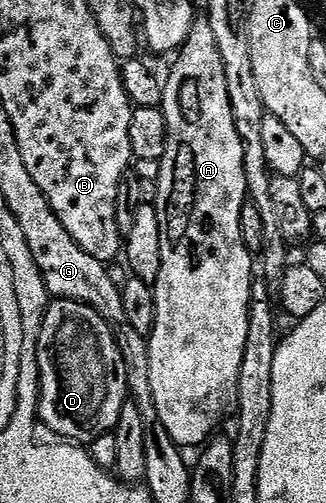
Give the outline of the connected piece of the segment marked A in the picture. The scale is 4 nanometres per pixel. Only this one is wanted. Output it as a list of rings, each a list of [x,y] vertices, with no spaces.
[[[197,16],[192,22],[192,30],[184,46],[175,54],[176,62],[172,65],[168,77],[164,81],[164,118],[168,128],[168,142],[166,151],[161,159],[161,175],[154,183],[156,198],[154,204],[160,234],[162,235],[162,263],[158,271],[158,279],[154,286],[156,301],[156,318],[153,323],[153,331],[147,338],[148,354],[150,355],[150,391],[154,391],[154,411],[158,411],[158,419],[162,427],[166,429],[166,435],[174,439],[174,443],[181,450],[189,451],[197,445],[203,446],[219,430],[224,416],[231,414],[238,403],[238,370],[242,367],[242,351],[246,351],[246,327],[248,326],[248,308],[252,298],[252,265],[254,269],[254,257],[249,253],[246,243],[243,242],[240,216],[245,202],[248,201],[248,188],[246,187],[246,167],[244,166],[244,152],[242,151],[242,139],[238,139],[238,127],[234,127],[234,111],[230,107],[230,91],[226,83],[226,67],[222,63],[220,44],[214,39],[214,32],[207,16]]]

